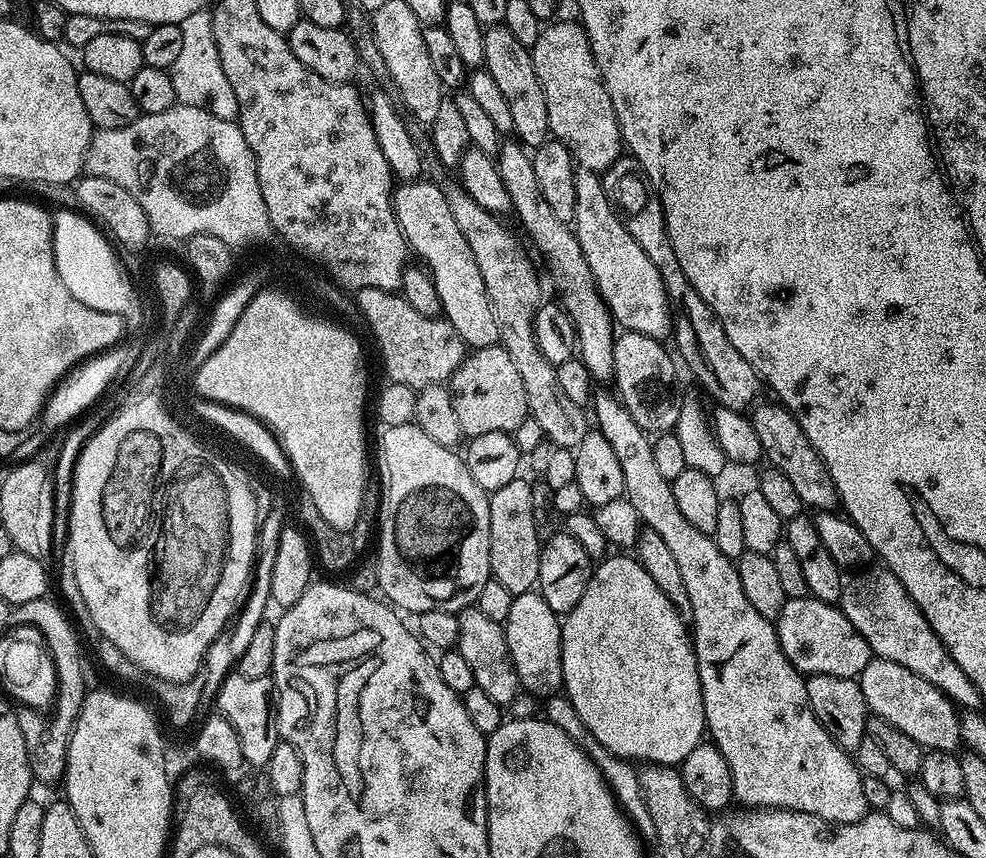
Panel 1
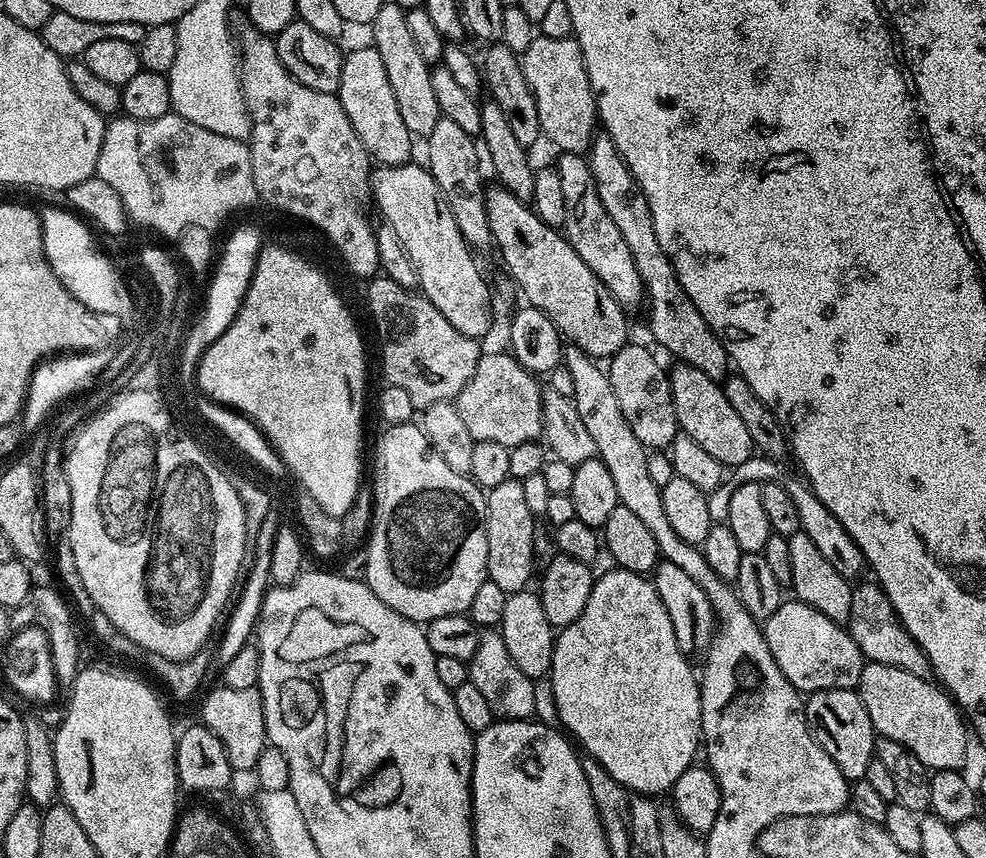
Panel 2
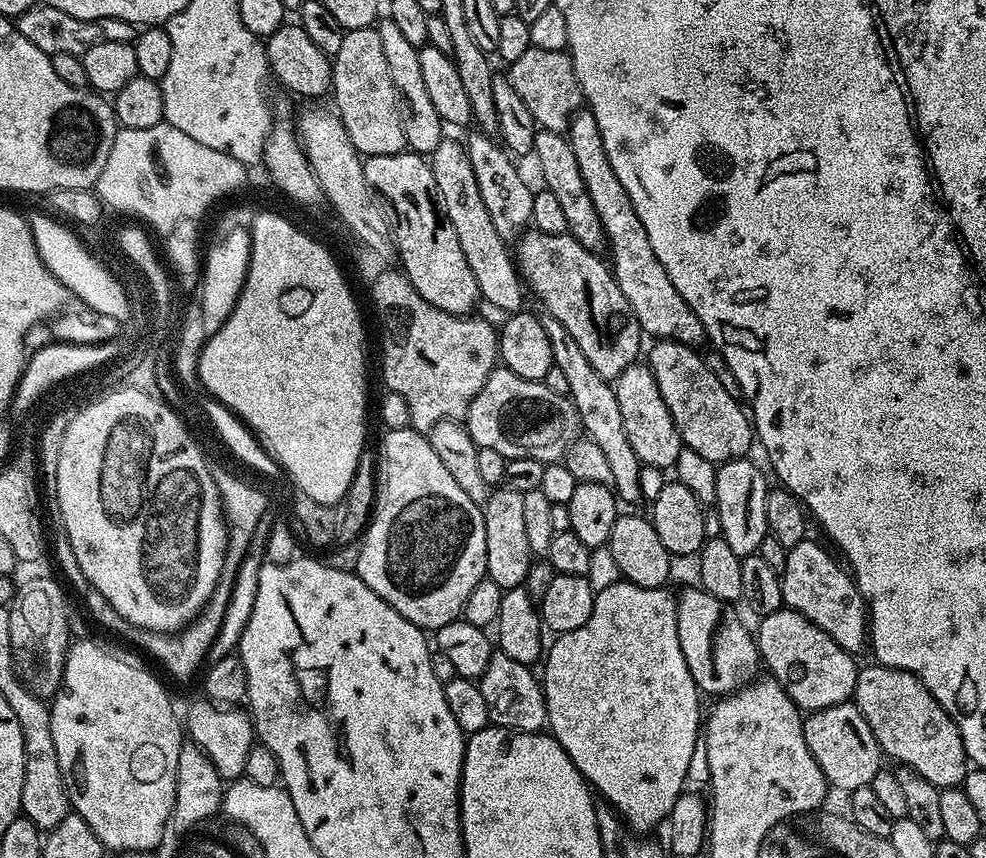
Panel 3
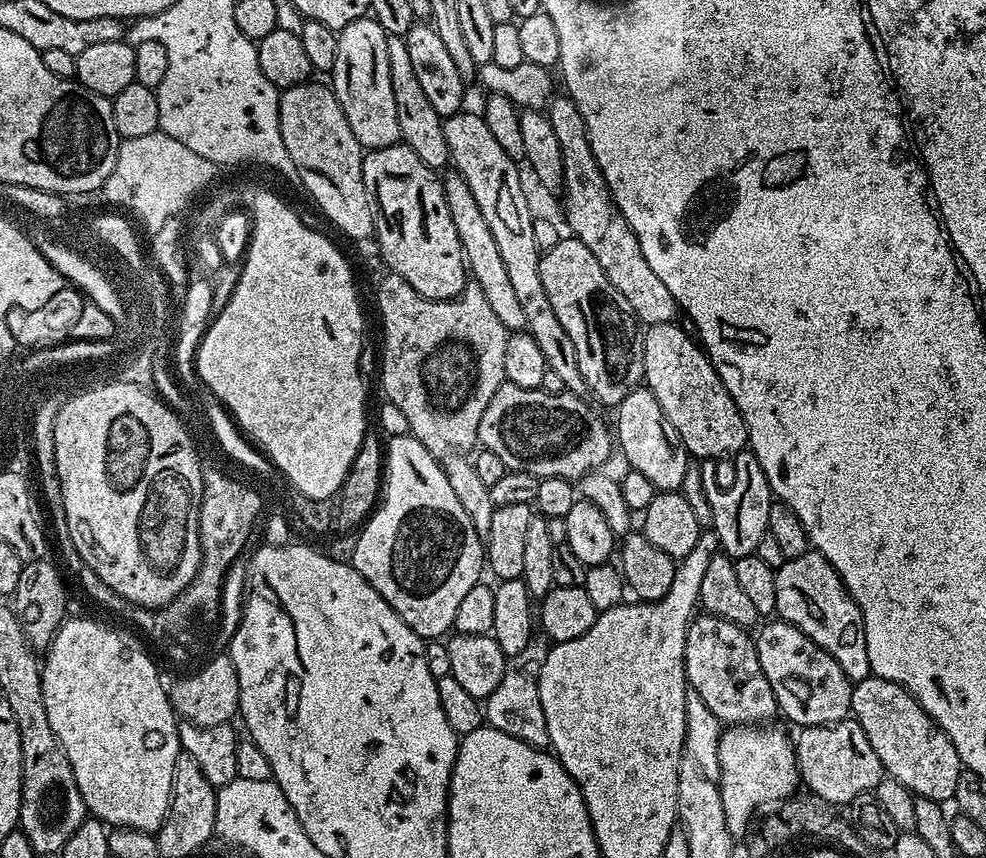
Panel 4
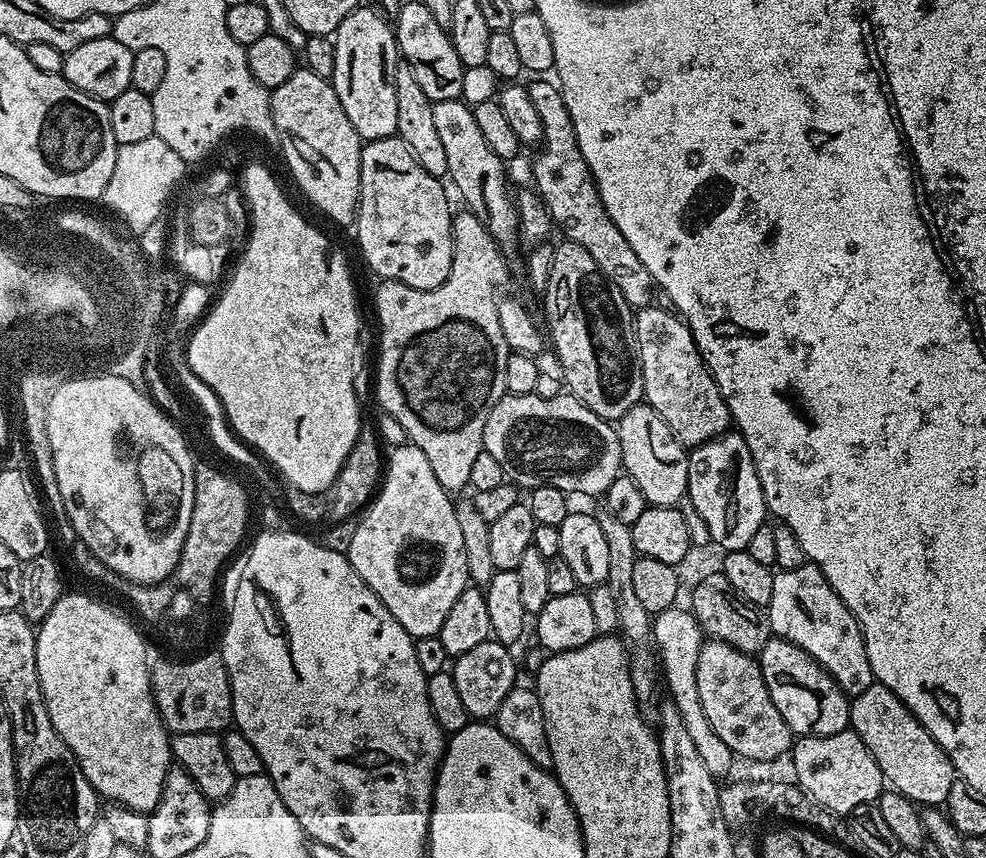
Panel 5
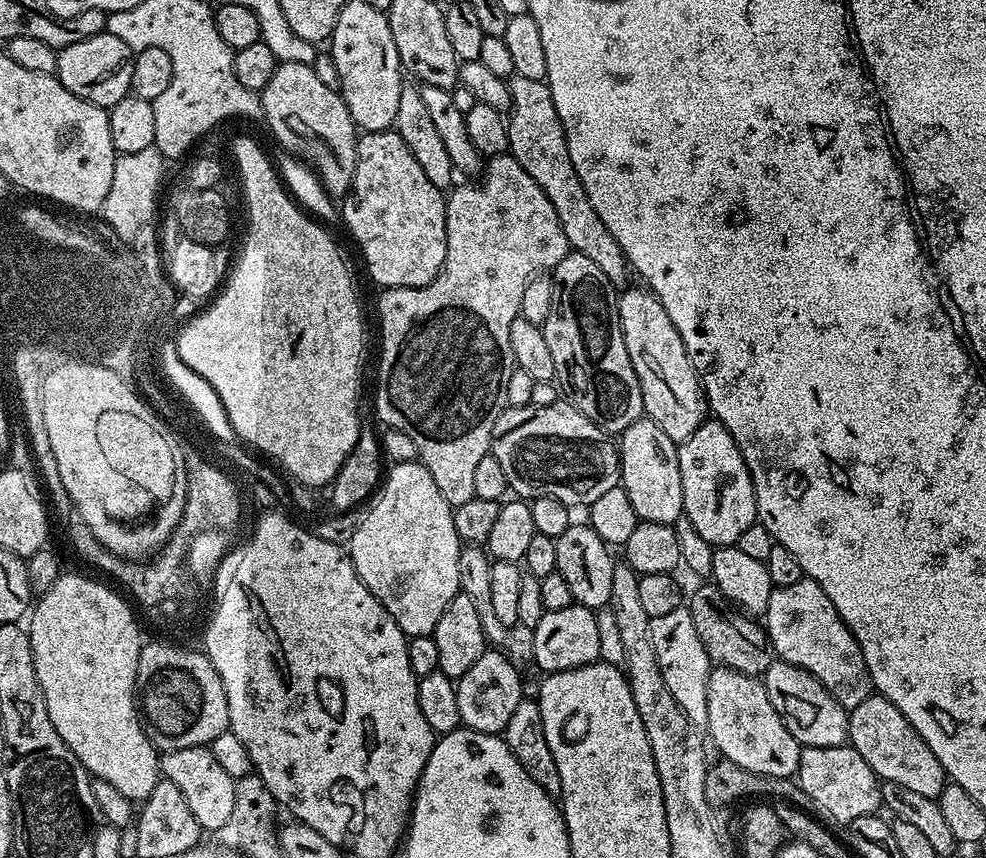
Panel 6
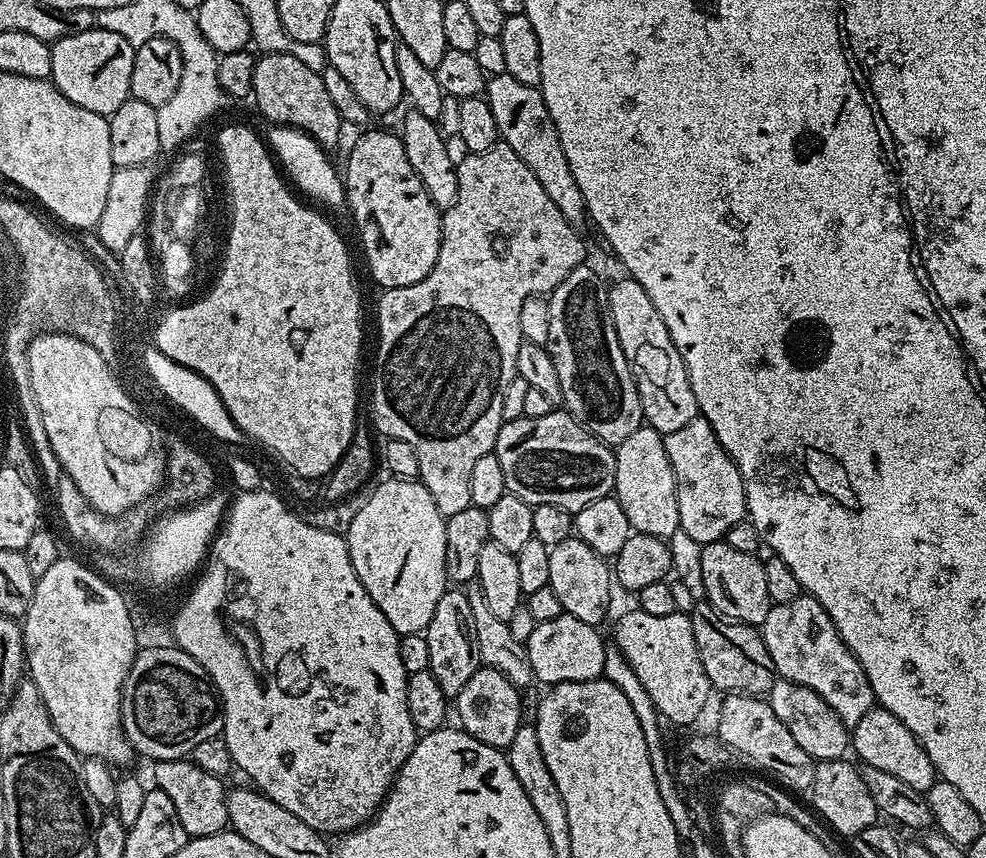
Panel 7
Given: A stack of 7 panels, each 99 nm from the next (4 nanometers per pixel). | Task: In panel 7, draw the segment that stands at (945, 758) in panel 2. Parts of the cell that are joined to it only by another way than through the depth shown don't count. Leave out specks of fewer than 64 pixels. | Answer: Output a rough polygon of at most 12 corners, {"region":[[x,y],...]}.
{"region":[[873,706],[850,730],[865,764],[926,794],[938,777],[923,744]]}

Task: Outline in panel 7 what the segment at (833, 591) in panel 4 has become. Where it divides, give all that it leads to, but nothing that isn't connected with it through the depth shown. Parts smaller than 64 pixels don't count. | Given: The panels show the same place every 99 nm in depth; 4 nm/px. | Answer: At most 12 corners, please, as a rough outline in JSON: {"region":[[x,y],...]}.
{"region":[[812,596],[773,604],[777,677],[851,730],[876,704],[866,670]]}

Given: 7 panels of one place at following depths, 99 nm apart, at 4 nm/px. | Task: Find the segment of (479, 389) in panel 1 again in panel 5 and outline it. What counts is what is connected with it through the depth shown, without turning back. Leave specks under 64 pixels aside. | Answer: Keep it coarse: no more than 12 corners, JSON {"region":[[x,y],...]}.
{"region":[[504,395],[484,451],[524,490],[603,497],[615,427],[579,398]]}

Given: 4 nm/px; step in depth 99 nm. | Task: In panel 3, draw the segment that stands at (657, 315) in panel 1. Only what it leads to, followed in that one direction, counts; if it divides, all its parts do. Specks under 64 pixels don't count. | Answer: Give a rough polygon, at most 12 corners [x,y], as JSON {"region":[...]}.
{"region":[[537,131],[534,161],[543,187],[566,214],[567,235],[605,247],[567,135]]}

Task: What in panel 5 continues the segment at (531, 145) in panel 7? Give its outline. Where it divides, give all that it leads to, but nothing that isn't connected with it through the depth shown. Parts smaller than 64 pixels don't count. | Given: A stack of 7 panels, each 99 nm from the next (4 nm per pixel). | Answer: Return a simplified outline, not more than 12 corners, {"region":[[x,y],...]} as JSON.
{"region":[[548,78],[527,85],[544,135],[536,195],[632,309],[654,293],[602,206]]}

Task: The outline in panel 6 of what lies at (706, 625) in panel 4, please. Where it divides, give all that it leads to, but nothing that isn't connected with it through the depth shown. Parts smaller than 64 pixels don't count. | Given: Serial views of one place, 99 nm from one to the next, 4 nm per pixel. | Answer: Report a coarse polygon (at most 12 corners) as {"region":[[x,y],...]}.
{"region":[[713,667],[707,735],[756,775],[795,777],[802,746],[763,679]]}

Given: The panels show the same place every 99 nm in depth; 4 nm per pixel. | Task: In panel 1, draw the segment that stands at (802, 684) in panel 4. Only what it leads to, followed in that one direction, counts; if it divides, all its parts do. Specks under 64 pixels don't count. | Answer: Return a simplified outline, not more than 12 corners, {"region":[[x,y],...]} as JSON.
{"region":[[807,595],[774,621],[805,677],[859,677],[874,659],[842,609]]}

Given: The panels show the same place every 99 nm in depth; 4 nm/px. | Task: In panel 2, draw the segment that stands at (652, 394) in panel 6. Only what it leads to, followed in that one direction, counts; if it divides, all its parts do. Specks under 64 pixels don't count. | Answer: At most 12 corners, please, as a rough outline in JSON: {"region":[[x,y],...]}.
{"region":[[683,362],[668,381],[679,431],[733,470],[754,455],[723,387]]}

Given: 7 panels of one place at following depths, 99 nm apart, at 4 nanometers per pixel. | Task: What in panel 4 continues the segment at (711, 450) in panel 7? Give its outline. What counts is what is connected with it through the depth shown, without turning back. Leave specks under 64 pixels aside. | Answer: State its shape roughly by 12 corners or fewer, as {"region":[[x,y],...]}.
{"region":[[745,450],[703,461],[710,528],[733,558],[768,535],[774,503]]}

